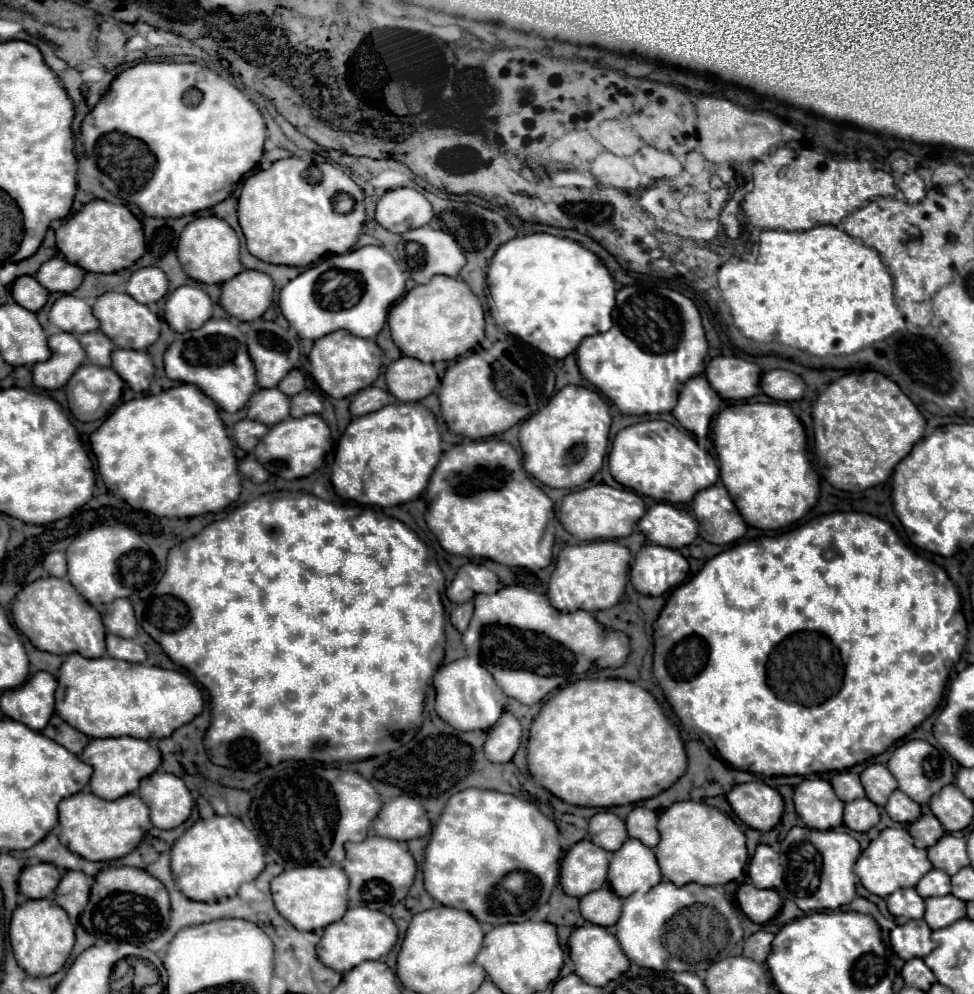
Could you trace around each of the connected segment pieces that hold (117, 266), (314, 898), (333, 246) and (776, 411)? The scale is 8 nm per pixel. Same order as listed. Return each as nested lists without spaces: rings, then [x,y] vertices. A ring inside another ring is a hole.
[[[94,199],[56,229],[56,247],[68,263],[94,273],[114,273],[134,265],[146,251],[140,221],[124,205]]]
[[[338,865],[294,867],[274,877],[270,889],[278,913],[286,921],[290,921],[298,931],[320,931],[336,919],[342,919],[344,911],[348,909],[348,877]]]
[[[288,157],[288,159],[280,159],[276,163],[272,163],[270,169],[258,171],[254,175],[250,175],[244,181],[240,199],[238,199],[238,221],[240,227],[244,231],[246,237],[246,245],[248,251],[266,261],[266,263],[276,263],[276,265],[294,265],[294,267],[308,267],[310,263],[318,261],[322,255],[326,253],[346,253],[352,249],[352,245],[356,243],[358,235],[362,233],[362,225],[364,225],[364,193],[362,189],[336,165],[322,161],[316,163],[316,177],[314,181],[310,177],[306,177],[306,169],[310,165],[300,159],[300,157]],[[336,193],[348,193],[356,199],[356,209],[352,213],[336,213],[334,205],[332,205],[332,197]]]
[[[736,403],[720,411],[714,423],[714,447],[720,480],[732,495],[744,521],[752,527],[776,531],[800,521],[818,501],[818,475],[806,457],[806,433],[787,403]]]

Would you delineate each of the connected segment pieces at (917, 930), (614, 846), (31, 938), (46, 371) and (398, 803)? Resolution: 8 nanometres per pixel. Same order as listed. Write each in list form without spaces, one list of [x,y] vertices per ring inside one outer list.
[[[896,917],[896,927],[890,933],[890,945],[904,961],[926,957],[936,947],[936,943],[932,943],[930,939],[930,933],[932,929],[924,923],[924,919],[914,921],[906,917]]]
[[[610,811],[596,813],[590,819],[588,839],[592,843],[596,843],[598,847],[604,847],[606,851],[618,851],[622,847],[622,843],[628,839],[626,825],[620,817],[616,817]]]
[[[34,899],[18,905],[12,913],[8,933],[16,963],[30,977],[46,977],[58,973],[74,947],[74,925],[68,913],[50,899]]]
[[[56,333],[48,337],[52,357],[32,367],[34,385],[40,389],[60,389],[68,383],[72,373],[86,361],[84,349],[70,333]]]
[[[400,795],[384,803],[372,827],[380,837],[408,841],[428,835],[430,821],[426,817],[424,807],[416,799],[408,795]]]

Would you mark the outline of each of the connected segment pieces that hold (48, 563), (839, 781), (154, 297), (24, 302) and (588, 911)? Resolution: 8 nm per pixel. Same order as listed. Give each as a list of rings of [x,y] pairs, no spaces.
[[[60,551],[48,553],[44,559],[44,569],[52,577],[66,577],[66,555]]]
[[[850,771],[836,773],[836,775],[830,779],[830,783],[832,783],[838,799],[844,801],[844,803],[864,797],[864,787],[862,787],[860,777],[858,777],[856,773],[850,773]]]
[[[144,267],[132,273],[126,283],[126,293],[132,295],[138,303],[154,303],[160,301],[168,291],[168,279],[158,267]]]
[[[24,275],[24,277],[18,277],[14,281],[12,297],[24,309],[28,309],[32,313],[38,313],[48,301],[48,291],[44,291],[44,287],[40,287],[40,283],[34,277]]]
[[[602,887],[600,891],[592,891],[580,899],[580,913],[586,921],[602,927],[610,927],[620,917],[622,899],[610,889]]]

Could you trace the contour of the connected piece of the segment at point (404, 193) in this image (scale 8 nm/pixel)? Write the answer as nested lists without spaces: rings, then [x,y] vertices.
[[[392,189],[376,205],[376,221],[392,231],[404,233],[426,225],[434,217],[432,205],[416,189]]]

